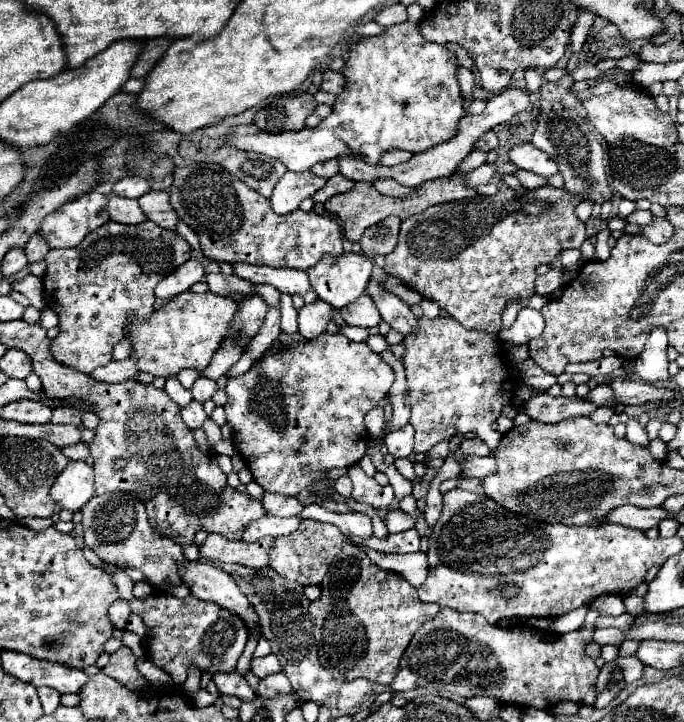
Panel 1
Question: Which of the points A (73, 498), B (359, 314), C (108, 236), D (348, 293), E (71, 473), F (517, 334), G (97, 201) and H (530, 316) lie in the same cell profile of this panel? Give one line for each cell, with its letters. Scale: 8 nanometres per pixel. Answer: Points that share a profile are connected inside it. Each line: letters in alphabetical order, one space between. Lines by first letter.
A E
B
C
D
F H
G

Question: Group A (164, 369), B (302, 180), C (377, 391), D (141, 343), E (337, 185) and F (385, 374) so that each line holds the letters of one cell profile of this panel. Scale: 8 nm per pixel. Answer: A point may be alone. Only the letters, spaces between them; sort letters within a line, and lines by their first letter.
A D
B
C F
E

